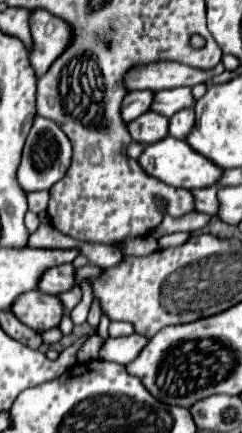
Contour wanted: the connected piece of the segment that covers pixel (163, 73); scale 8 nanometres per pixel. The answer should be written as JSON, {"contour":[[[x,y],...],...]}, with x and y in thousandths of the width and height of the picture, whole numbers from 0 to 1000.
{"contour":[[[665,141],[665,145],[624,145],[591,155],[541,159],[525,169],[525,206],[566,210],[566,206],[624,206],[624,210],[674,210],[674,206],[723,206],[723,201],[798,201],[814,192],[847,192],[880,182],[888,173],[913,173],[930,159],[905,145],[897,159],[806,159],[773,155],[756,145],[707,145],[707,141]]]}

